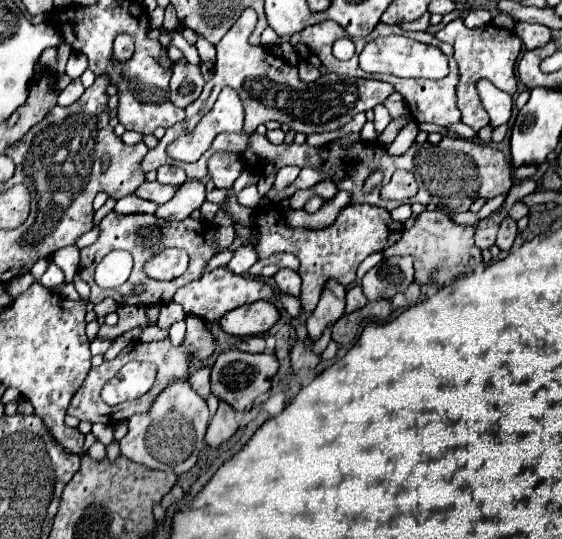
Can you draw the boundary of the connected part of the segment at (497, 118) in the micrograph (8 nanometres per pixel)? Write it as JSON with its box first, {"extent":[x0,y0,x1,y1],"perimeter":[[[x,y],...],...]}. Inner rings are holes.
{"extent":[476,80,512,128],"perimeter":[[[478,80],[476,90],[486,112],[490,114],[490,126],[496,128],[500,124],[506,124],[512,114],[512,96],[498,90],[490,80]]]}

